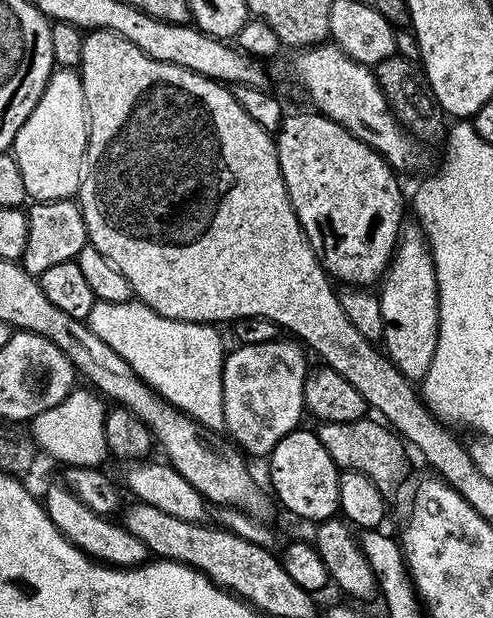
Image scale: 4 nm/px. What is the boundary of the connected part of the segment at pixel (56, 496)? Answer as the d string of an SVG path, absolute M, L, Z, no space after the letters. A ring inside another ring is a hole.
M58 482L47 486L44 507L56 530L60 530L60 534L64 534L68 542L75 544L91 560L120 568L147 563L148 553L140 538L128 534L128 530L121 523L88 510L88 506L84 506L84 502L80 502L80 498L76 498L76 494L72 494L72 490L68 490L65 483Z

